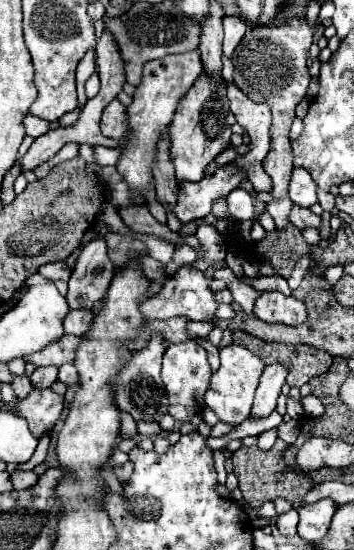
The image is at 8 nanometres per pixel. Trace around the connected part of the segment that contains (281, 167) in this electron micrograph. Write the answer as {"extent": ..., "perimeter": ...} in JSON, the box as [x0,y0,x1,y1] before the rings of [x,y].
{"extent":[232,19,316,199],"perimeter":[[[288,19],[274,29],[248,29],[244,39],[240,41],[232,63],[234,63],[234,83],[252,99],[252,101],[266,101],[272,109],[272,147],[262,161],[264,171],[270,175],[274,187],[270,191],[272,199],[286,199],[288,197],[288,183],[292,175],[292,161],[290,161],[290,139],[288,131],[294,121],[294,109],[300,99],[306,95],[310,73],[306,67],[308,51],[312,45],[312,33],[316,25],[308,25],[306,19]]]}

